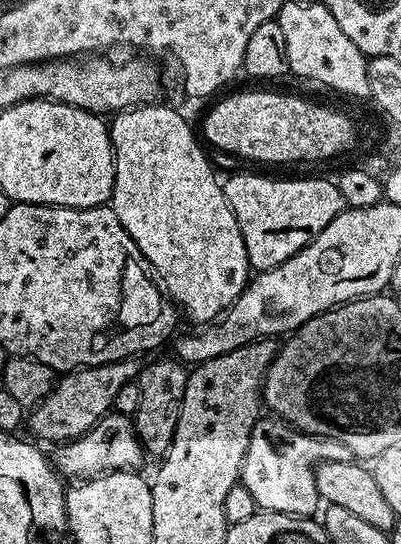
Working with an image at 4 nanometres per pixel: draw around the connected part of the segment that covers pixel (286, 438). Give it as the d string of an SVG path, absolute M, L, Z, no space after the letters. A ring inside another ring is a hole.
M262 416L251 432L239 482L247 488L247 492L251 492L251 496L255 496L258 511L274 510L307 518L316 515L322 505L319 488L315 484L318 466L322 462L351 461L354 461L354 456L347 444L307 434L276 416Z

